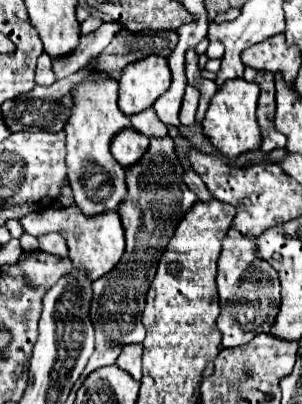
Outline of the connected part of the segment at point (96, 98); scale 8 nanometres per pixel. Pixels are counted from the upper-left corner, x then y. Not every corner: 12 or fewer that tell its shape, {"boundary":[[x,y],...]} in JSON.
{"boundary":[[117,81],[71,89],[67,175],[85,215],[119,209],[125,169],[111,137],[131,127]]}

